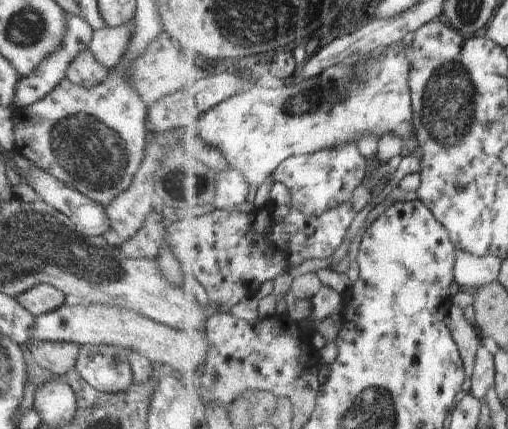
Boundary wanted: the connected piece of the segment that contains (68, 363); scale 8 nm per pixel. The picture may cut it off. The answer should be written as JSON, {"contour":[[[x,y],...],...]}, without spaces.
{"contour":[[[33,342],[30,344],[33,360],[47,372],[59,377],[75,369],[79,345],[67,342]]]}

